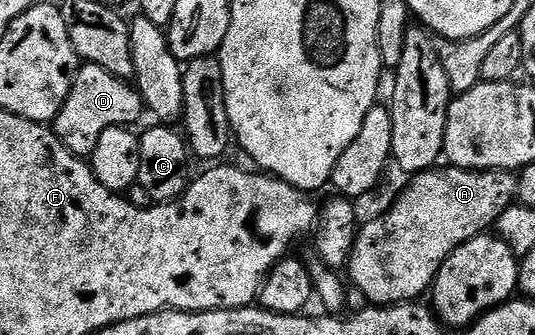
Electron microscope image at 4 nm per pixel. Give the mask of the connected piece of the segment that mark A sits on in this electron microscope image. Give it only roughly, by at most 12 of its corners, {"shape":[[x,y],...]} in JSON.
{"shape":[[432,168],[362,223],[368,303],[422,299],[516,201],[510,170]]}

